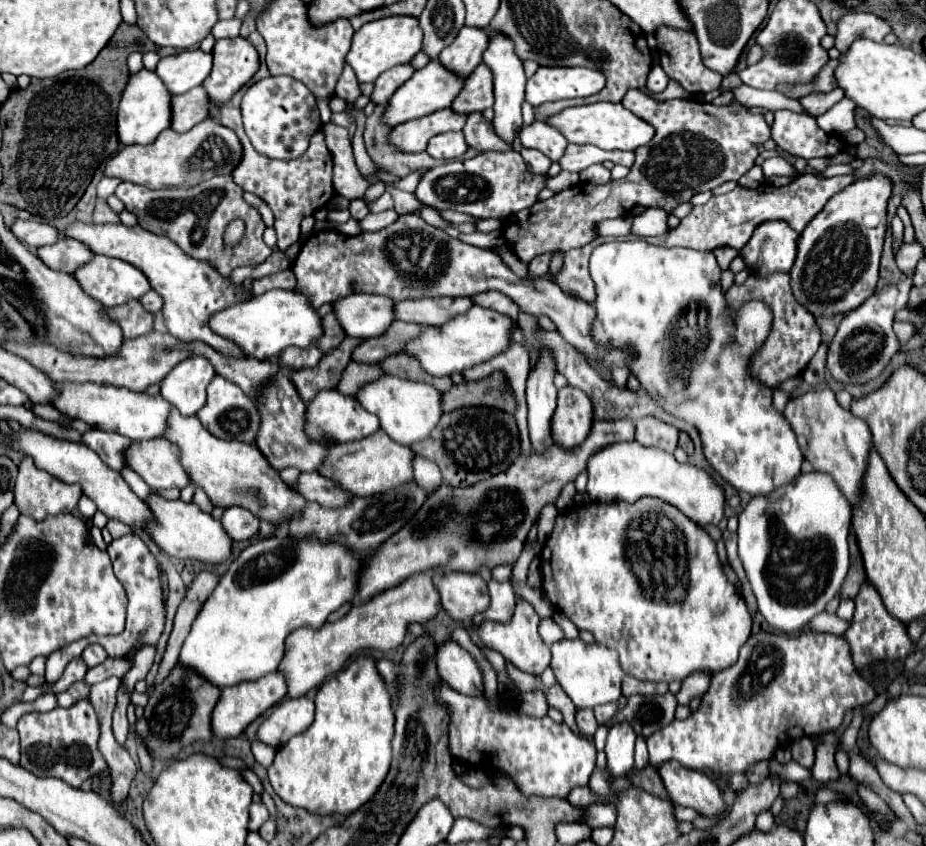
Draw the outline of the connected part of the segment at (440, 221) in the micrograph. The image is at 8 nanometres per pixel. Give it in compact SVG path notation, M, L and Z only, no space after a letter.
M424 206L422 209L417 211L417 213L414 213L416 215L419 215L425 221L435 227L439 228L447 228L450 226L449 222L441 217L437 211L431 207Z

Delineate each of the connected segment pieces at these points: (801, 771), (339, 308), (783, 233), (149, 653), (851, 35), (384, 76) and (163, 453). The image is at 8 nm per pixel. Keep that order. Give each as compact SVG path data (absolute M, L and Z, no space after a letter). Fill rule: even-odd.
M772 759L770 762L770 775L775 774L784 782L794 781L801 783L811 779L810 769L804 768L793 760L789 761L789 763L781 764L776 759Z
M353 293L333 303L335 317L345 335L355 339L379 337L393 323L391 305L387 297Z
M767 221L755 229L749 245L739 253L753 273L769 275L775 271L789 271L797 257L797 241L799 233L785 221Z
M143 649L141 653L135 653L135 657L133 657L133 667L131 667L131 669L125 673L125 677L121 679L121 683L125 685L125 689L127 689L129 695L133 693L135 683L141 681L141 679L145 679L147 671L149 671L151 665L153 665L153 655L155 655L155 649Z
M847 13L837 21L835 47L845 53L857 37L867 37L881 43L887 33L891 33L891 25L873 13Z
M399 65L397 69L381 73L381 77L377 77L375 89L373 89L371 97L369 97L371 103L375 103L375 105L387 103L389 97L393 95L393 91L397 91L411 75L413 75L413 67L411 65Z
M165 439L133 441L125 453L127 467L133 469L153 491L157 489L183 489L189 485L189 477L181 465L177 465L177 449Z

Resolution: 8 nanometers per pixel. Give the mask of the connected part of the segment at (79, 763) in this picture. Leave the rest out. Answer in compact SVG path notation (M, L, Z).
M87 699L77 701L69 709L55 707L49 713L27 713L19 719L17 731L21 737L21 767L37 777L57 777L71 787L79 787L87 777L107 769L97 747L99 721Z

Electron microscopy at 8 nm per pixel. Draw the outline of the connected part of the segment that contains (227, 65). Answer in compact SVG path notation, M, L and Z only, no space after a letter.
M235 37L235 39L219 39L215 43L215 47L213 47L213 71L203 83L205 91L209 93L209 97L215 105L215 111L211 113L211 117L217 117L219 107L227 99L231 99L257 73L257 69L259 69L259 53L247 39Z

